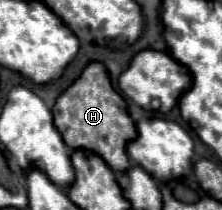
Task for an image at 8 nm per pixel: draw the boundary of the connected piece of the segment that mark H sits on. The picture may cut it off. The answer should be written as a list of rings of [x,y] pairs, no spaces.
[[[92,61],[84,67],[82,75],[56,99],[56,103],[52,107],[52,115],[54,115],[54,125],[58,127],[62,139],[68,147],[72,147],[72,149],[90,149],[96,155],[100,155],[114,171],[126,171],[126,167],[130,165],[130,159],[126,155],[126,143],[136,137],[136,127],[134,127],[134,121],[128,115],[126,101],[112,89],[110,77],[108,77],[106,67],[102,63]]]

